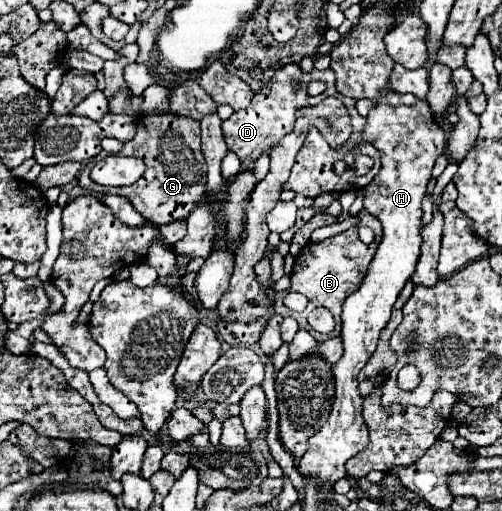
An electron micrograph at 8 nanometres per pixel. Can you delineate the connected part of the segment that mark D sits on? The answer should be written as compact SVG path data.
M286 65L286 67L282 67L282 69L276 71L274 79L266 87L262 87L260 93L254 95L254 99L252 99L252 103L250 103L248 109L234 111L232 117L222 123L224 141L226 141L228 149L238 155L242 167L250 167L262 153L270 151L272 143L278 143L283 138L283 135L292 131L296 107L318 105L324 99L322 95L310 97L306 93L306 89L292 87L292 83L310 83L310 81L324 81L328 85L328 89L324 91L324 95L340 97L340 93L336 93L336 89L334 89L334 73L330 69L326 69L326 71L314 69L312 73L304 73L304 71L300 71L298 65Z

